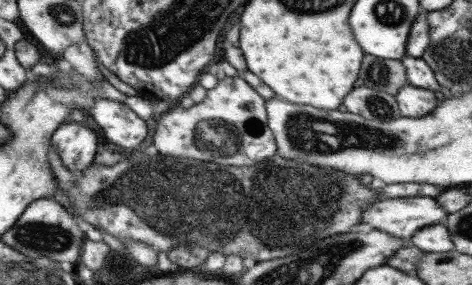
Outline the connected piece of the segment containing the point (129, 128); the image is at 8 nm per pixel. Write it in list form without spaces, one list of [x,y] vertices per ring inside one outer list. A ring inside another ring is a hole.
[[[98,98],[88,110],[88,117],[116,147],[134,148],[146,138],[146,123],[124,102]]]

